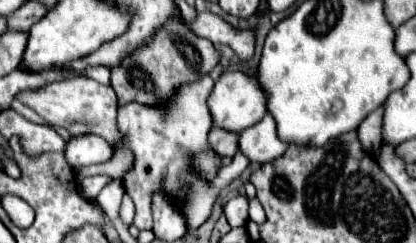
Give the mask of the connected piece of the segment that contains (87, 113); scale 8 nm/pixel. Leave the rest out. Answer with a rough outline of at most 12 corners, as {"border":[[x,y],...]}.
{"border":[[91,78],[19,94],[73,136],[123,142],[117,94]]}

